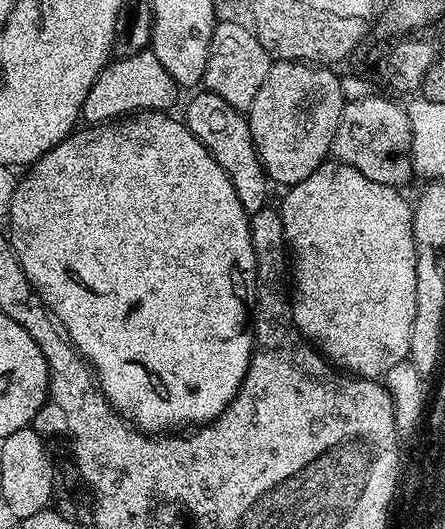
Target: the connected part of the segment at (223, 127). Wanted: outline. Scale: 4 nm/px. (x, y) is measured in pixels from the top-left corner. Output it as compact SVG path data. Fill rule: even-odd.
M197 92L185 110L183 121L192 134L211 152L213 159L227 172L231 184L235 188L235 196L239 196L239 204L243 204L245 213L252 215L266 209L271 183L265 177L265 169L261 167L261 157L251 136L248 117L242 111L231 108L227 100L208 92ZM253 194L253 198L249 198Z

